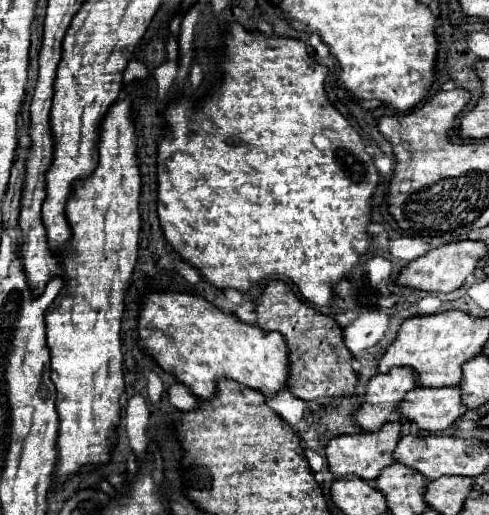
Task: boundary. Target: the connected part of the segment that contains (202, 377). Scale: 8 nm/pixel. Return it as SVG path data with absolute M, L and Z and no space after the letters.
M151 293L143 301L139 315L139 339L165 371L173 373L203 401L215 397L221 379L233 379L261 391L265 397L275 397L287 389L291 361L285 339L279 333L241 323L235 315L223 313L203 297L189 293Z

